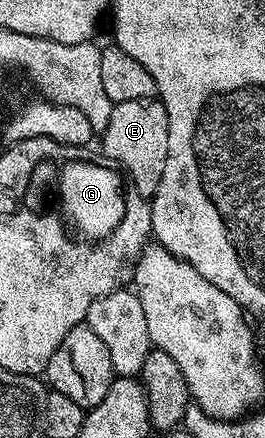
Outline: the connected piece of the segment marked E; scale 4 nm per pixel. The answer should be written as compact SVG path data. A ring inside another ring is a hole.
M159 99L128 101L114 105L107 127L100 130L101 149L114 166L122 165L142 198L152 198L167 163L167 111Z

